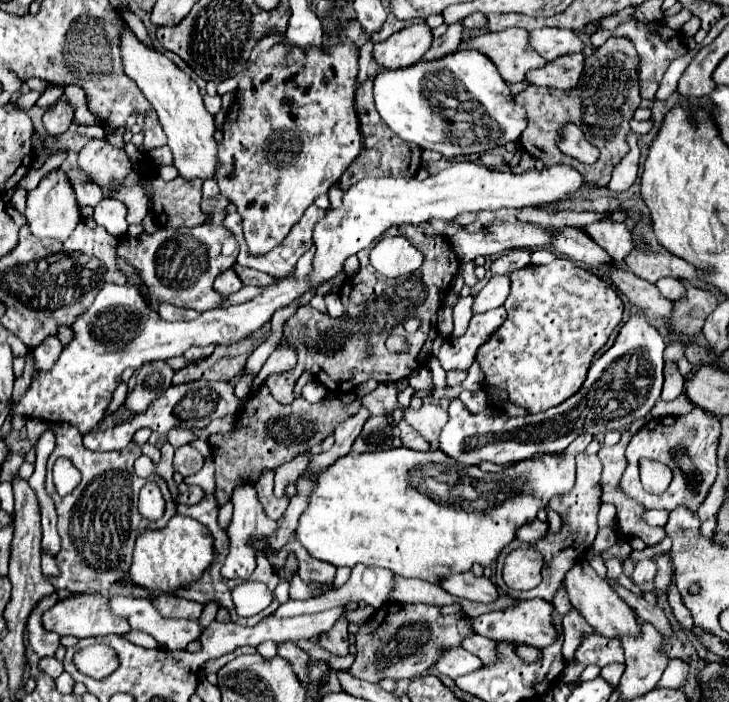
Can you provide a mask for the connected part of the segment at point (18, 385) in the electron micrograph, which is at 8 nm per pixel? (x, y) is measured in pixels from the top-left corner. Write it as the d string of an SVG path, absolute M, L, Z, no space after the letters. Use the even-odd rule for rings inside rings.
M32 350L26 354L26 368L24 368L24 374L20 376L20 378L16 378L16 382L14 382L14 389L12 395L13 404L16 404L18 400L20 400L22 396L22 392L28 388L28 384L30 384L30 380L32 380L32 372L34 372L34 354L32 354Z

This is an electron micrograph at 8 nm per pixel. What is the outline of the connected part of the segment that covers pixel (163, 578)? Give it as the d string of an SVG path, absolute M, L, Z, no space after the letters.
M172 516L162 530L146 530L138 536L134 546L134 560L130 566L130 580L150 592L174 594L180 586L192 584L214 562L214 538L204 524L194 518Z

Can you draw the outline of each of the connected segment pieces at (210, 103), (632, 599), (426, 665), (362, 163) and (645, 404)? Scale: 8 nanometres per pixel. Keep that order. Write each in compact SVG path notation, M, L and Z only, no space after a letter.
M205 88L200 90L200 93L202 95L204 105L207 109L207 111L212 114L216 115L220 110L222 106L222 100L219 95L211 96L209 95Z
M614 582L612 588L636 612L639 618L653 624L664 637L673 635L673 630L667 617L658 606L652 606L643 597L625 589L618 582Z
M388 602L376 610L356 634L356 660L350 672L366 682L380 682L382 678L416 678L434 666L434 660L446 648L458 648L470 634L466 616L442 616L438 606L428 604L398 604Z
M372 78L366 80L364 86L358 88L356 94L356 112L362 124L362 134L364 134L364 152L360 152L360 156L350 164L350 168L342 174L340 178L340 190L346 192L346 188L350 188L352 184L356 184L362 178L384 178L384 176L404 176L404 178L412 178L412 174L416 174L416 166L420 168L422 162L422 150L416 144L404 142L402 138L394 136L394 132L390 132L390 128L386 126L386 122L378 116L376 108L374 108L374 100L372 100Z
M632 316L620 330L614 346L606 350L588 370L582 388L562 404L522 418L510 418L500 410L486 408L472 414L460 398L450 400L450 420L440 434L440 450L462 464L480 464L490 460L506 466L526 460L534 454L556 454L574 442L582 432L604 436L610 430L626 432L628 426L644 418L662 392L664 382L664 338L644 316Z

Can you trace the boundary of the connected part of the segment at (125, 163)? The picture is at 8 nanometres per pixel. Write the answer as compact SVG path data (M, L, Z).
M90 140L78 154L78 170L92 182L106 186L110 192L124 188L132 164L124 148L116 148L102 140Z

